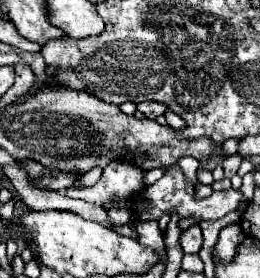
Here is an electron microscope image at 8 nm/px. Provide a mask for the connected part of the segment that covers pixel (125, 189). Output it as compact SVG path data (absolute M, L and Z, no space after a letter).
M109 162L109 166L103 170L101 180L91 186L91 188L81 188L81 186L71 186L65 190L65 196L69 198L79 198L91 204L105 204L109 202L109 196L119 196L127 198L133 196L137 190L141 190L143 184L143 172L137 170L129 162Z

